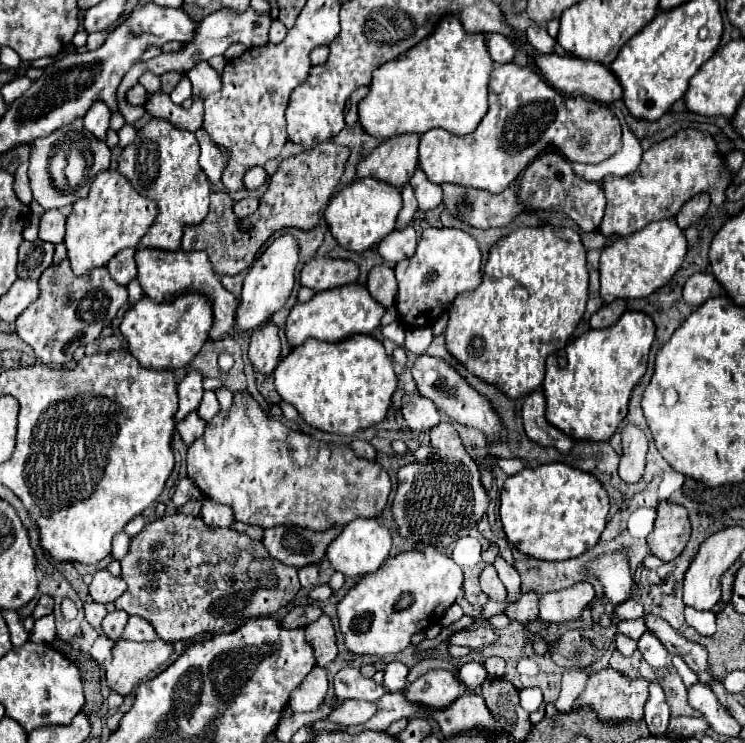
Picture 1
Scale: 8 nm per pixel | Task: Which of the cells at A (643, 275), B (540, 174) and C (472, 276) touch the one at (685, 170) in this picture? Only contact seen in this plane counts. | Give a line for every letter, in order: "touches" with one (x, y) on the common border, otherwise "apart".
A: touches (644, 226)
B: touches (605, 204)
C: apart

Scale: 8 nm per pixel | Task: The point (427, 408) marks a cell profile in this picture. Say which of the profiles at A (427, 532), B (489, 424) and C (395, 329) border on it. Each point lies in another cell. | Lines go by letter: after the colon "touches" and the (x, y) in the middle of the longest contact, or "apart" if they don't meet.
A: touches (432, 427)
B: touches (428, 399)
C: apart

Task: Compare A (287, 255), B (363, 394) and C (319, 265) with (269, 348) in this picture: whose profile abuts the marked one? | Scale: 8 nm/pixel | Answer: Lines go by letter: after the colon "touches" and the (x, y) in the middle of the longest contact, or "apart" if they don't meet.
A: touches (260, 324)
B: touches (276, 366)
C: apart

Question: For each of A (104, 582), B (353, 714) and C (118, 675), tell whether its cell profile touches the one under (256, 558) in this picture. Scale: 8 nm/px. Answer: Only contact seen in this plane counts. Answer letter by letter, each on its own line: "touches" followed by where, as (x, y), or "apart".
A: touches (124, 590)
B: apart
C: touches (165, 641)

